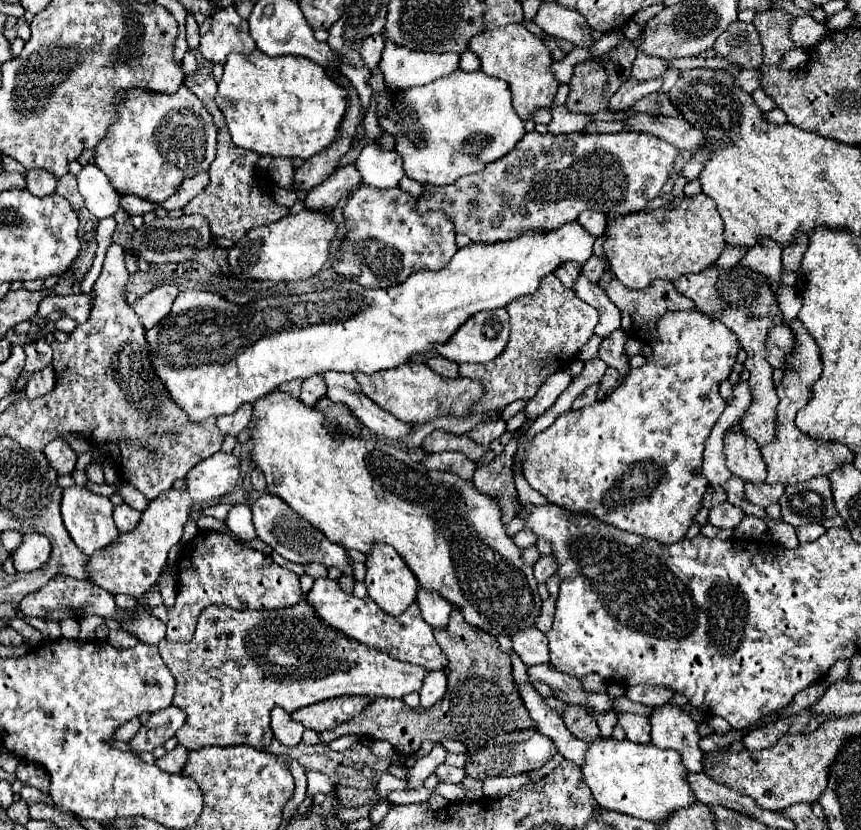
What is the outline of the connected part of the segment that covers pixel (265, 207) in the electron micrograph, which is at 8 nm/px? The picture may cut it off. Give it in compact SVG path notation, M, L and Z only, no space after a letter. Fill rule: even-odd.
M205 62L191 76L187 76L185 86L189 86L195 92L195 96L203 102L203 106L209 110L209 114L215 120L215 126L217 126L217 156L215 156L215 160L209 168L211 182L207 184L207 188L199 196L195 196L193 200L189 200L185 204L183 212L185 214L205 216L211 224L213 236L223 236L223 238L229 238L233 242L241 240L249 230L253 230L257 226L265 226L265 224L271 224L271 222L277 222L277 220L285 218L289 214L289 208L277 204L275 200L271 200L273 182L265 172L261 172L257 168L257 162L259 162L261 154L253 154L251 150L239 148L229 138L225 118L223 118L221 110L215 104L217 82L211 74L209 62Z

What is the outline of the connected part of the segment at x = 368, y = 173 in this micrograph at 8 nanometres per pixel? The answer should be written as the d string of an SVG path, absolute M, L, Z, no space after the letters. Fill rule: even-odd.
M377 140L367 144L361 150L355 164L363 176L363 182L369 186L375 186L375 188L395 188L405 174L397 152L379 150Z

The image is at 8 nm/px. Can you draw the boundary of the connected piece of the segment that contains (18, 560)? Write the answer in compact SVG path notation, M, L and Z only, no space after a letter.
M25 534L23 544L13 552L17 572L33 572L49 562L51 544L41 534Z

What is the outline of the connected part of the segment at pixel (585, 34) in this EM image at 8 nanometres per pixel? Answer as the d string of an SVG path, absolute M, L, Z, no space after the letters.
M541 2L535 24L555 38L571 40L575 46L589 48L593 44L591 28L585 24L583 16L577 10L565 8L557 2Z

